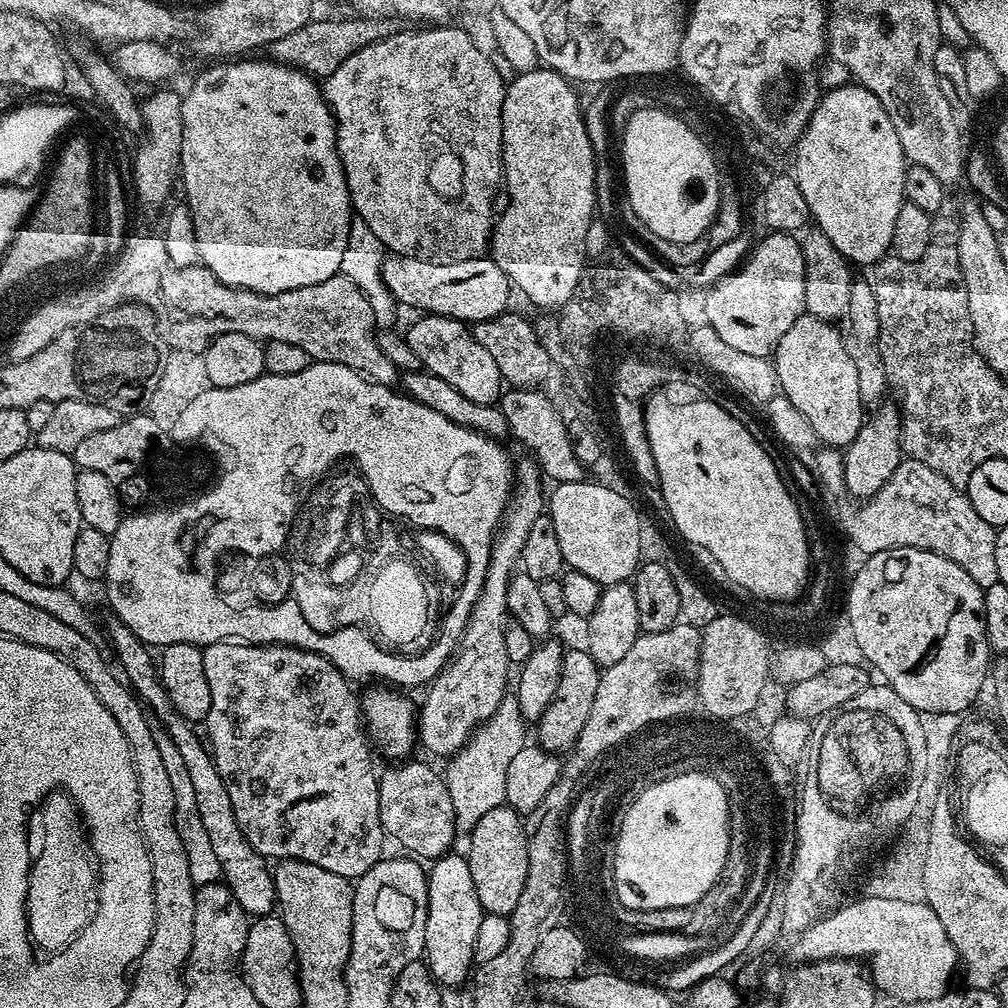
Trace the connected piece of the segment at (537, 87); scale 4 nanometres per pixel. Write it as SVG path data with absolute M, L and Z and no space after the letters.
M547 66L521 72L505 87L502 184L505 189L508 187L508 205L494 224L490 259L519 291L520 288L524 291L530 303L540 308L563 309L568 299L576 294L586 267L586 230L590 230L597 215L595 174L598 152L592 149L583 115L575 87Z

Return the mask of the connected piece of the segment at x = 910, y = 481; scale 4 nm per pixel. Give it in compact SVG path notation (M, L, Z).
M901 459L898 470L894 470L886 486L879 488L856 507L860 508L854 509L844 520L844 536L854 544L862 546L863 550L873 553L891 548L921 548L942 558L950 558L950 562L962 566L962 570L966 570L966 574L970 574L970 578L974 578L974 582L978 582L982 589L1000 583L998 562L994 562L997 529L990 522L986 522L986 518L981 518L974 506L970 506L967 495L961 489L946 482L946 478L930 470L930 466L917 460Z

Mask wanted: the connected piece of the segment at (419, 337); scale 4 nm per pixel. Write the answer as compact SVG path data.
M424 314L419 318L421 320L414 321L409 328L406 328L408 345L410 350L414 350L417 361L438 378L450 382L454 390L466 394L470 402L496 404L502 395L505 383L500 377L494 358L490 358L482 342L474 338L471 327L463 320L454 319L453 316Z

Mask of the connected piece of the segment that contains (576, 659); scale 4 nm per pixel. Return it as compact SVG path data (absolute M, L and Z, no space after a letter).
M569 647L562 662L562 678L558 682L558 690L554 690L554 698L550 702L543 720L535 725L539 747L553 754L564 754L573 747L575 740L585 726L586 720L593 709L594 698L601 675L601 665L583 647Z

